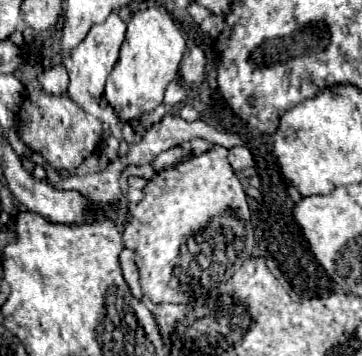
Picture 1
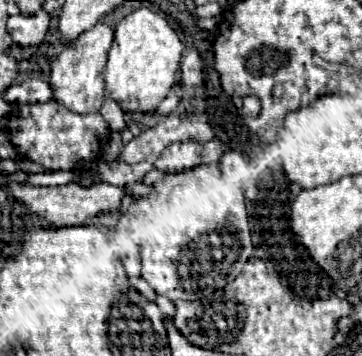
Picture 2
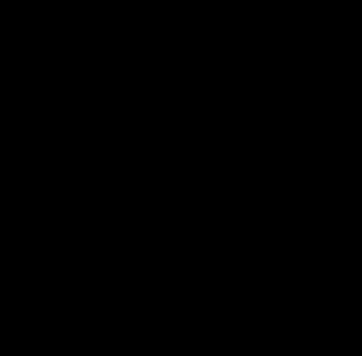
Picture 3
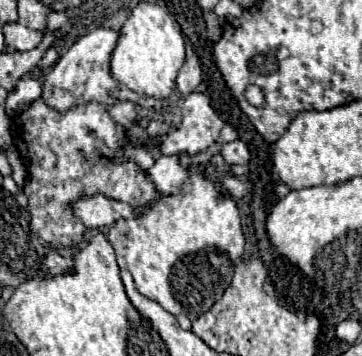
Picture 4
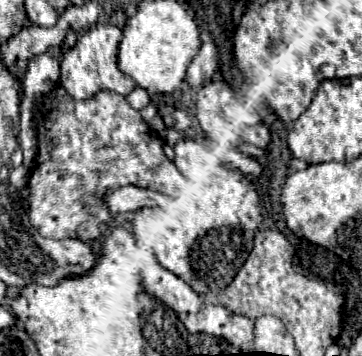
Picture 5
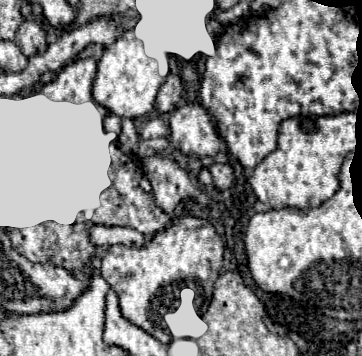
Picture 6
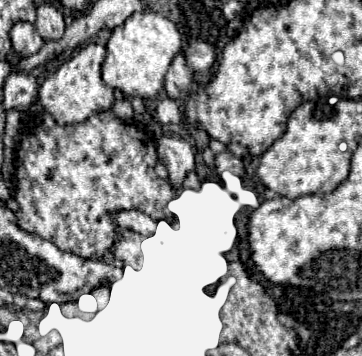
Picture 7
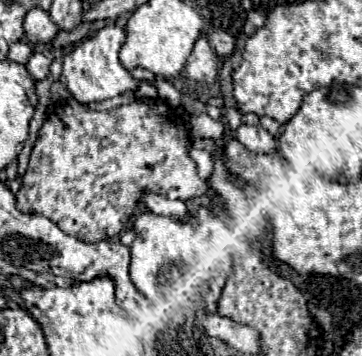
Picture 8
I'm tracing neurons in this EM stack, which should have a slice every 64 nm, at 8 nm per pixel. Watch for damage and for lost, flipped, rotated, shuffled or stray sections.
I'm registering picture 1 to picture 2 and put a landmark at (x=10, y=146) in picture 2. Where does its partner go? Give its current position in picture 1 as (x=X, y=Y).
(x=22, y=139)

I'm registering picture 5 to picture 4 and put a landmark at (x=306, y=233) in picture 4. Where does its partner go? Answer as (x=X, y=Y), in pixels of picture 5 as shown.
(x=327, y=210)

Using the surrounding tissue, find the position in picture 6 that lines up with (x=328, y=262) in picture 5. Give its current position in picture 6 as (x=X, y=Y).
(x=293, y=308)

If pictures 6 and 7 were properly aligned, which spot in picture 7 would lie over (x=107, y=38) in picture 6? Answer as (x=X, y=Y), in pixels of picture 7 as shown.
(x=117, y=18)

